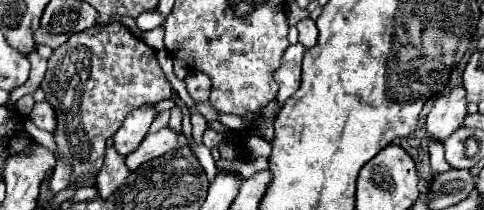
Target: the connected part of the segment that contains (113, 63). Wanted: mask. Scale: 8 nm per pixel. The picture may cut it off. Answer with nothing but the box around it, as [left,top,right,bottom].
[41,22,171,188]

